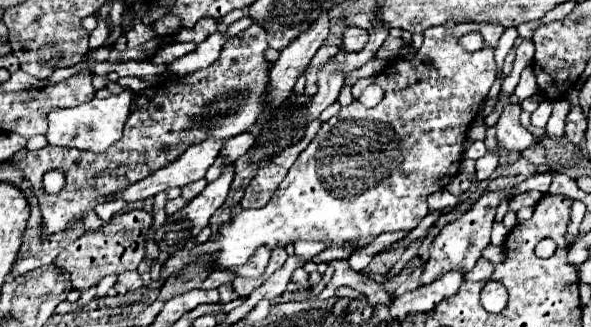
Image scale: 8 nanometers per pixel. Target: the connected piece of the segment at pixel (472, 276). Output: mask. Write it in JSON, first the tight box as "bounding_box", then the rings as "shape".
{"bounding_box":[465,257,495,281],"shape":[[[481,257],[481,259],[477,261],[475,269],[469,271],[469,273],[465,275],[465,281],[483,281],[483,279],[489,279],[493,269],[495,269],[495,265],[493,265],[491,261],[487,261],[487,259]]]}

